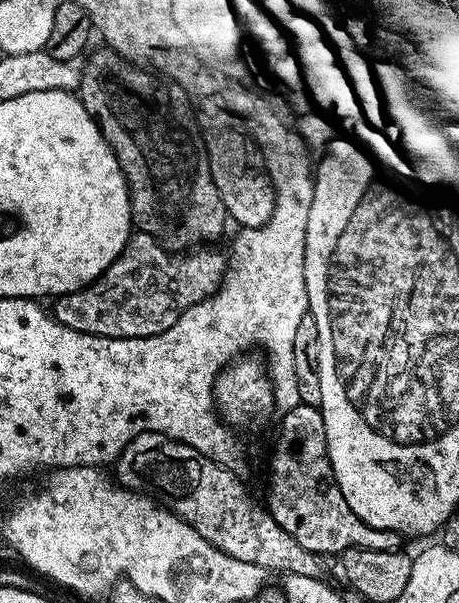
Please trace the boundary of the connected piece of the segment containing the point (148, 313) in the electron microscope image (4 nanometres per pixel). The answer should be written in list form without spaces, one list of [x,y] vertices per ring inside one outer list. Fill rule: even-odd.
[[[138,232],[132,233],[131,241],[105,268],[103,275],[97,280],[93,280],[85,288],[81,288],[72,294],[60,294],[54,299],[53,317],[65,328],[73,328],[73,332],[85,332],[93,336],[102,338],[148,338],[157,336],[177,320],[189,309],[190,306],[201,304],[205,299],[210,298],[223,283],[223,273],[227,270],[226,257],[221,253],[218,254],[215,248],[203,248],[199,250],[192,258],[179,258],[178,253],[168,252],[148,234]]]

